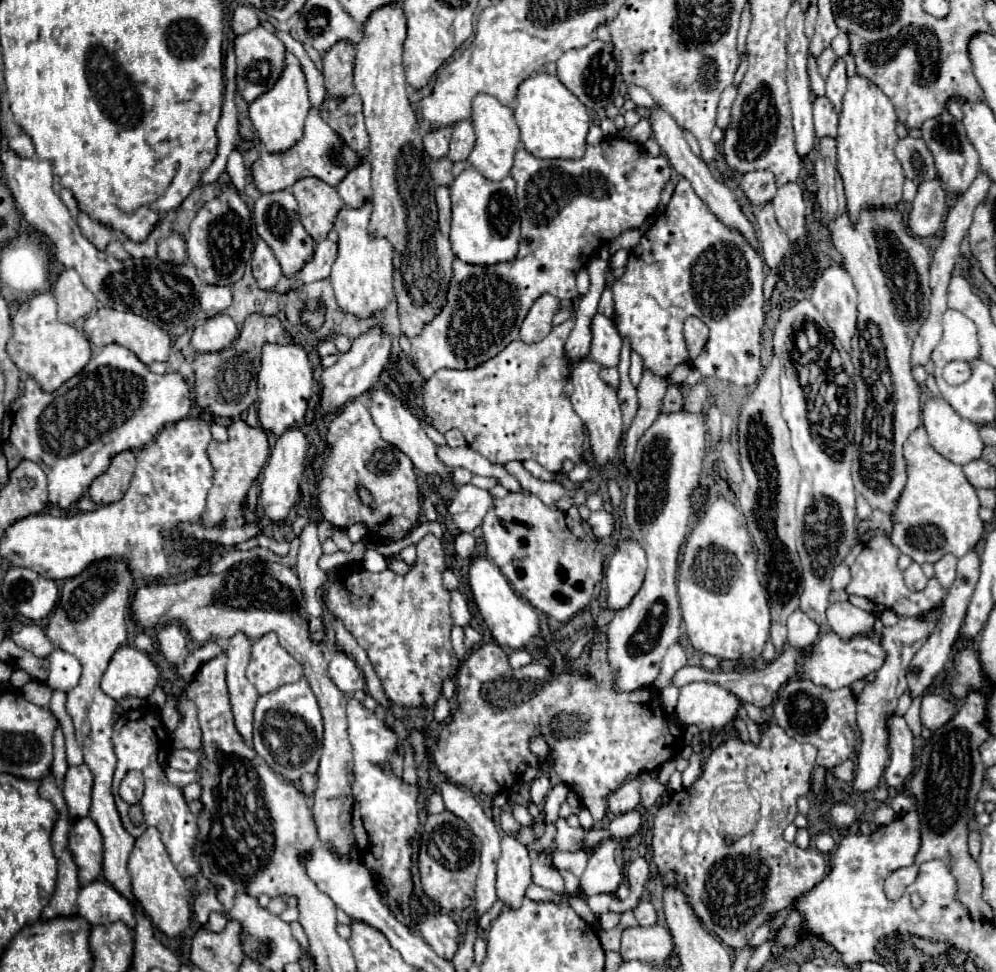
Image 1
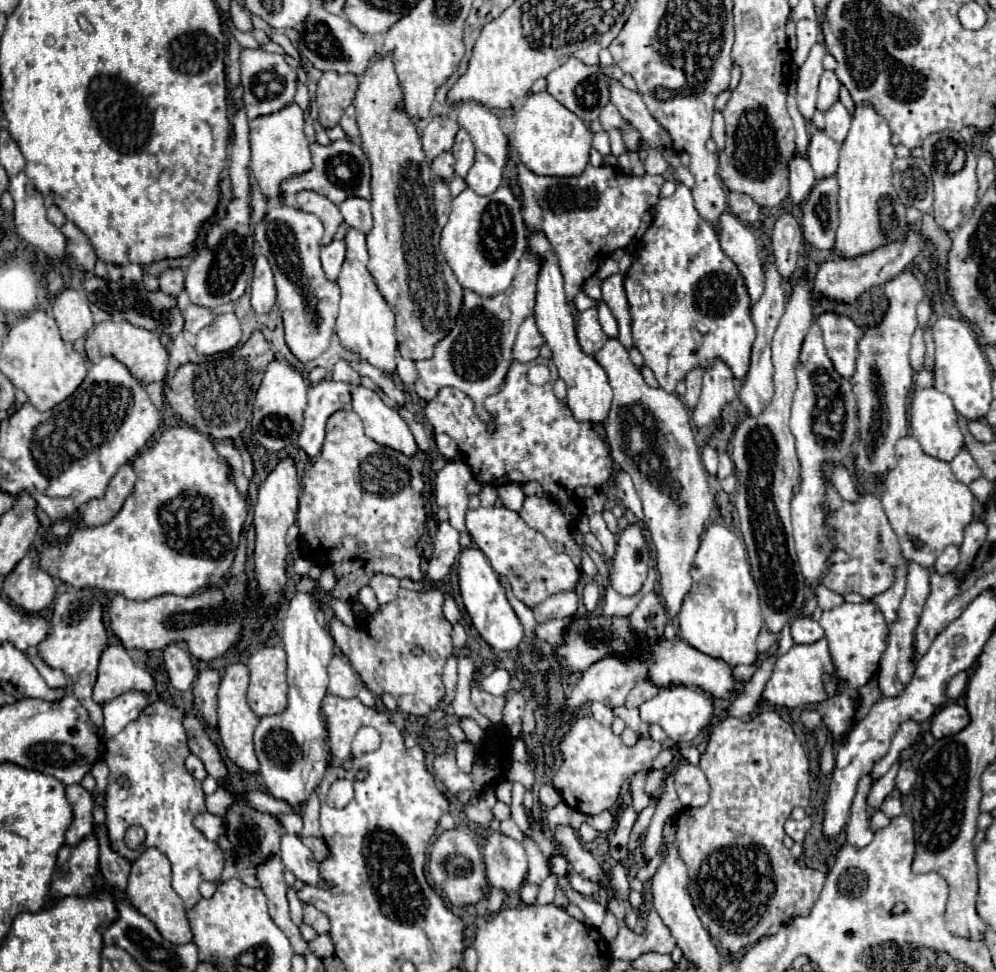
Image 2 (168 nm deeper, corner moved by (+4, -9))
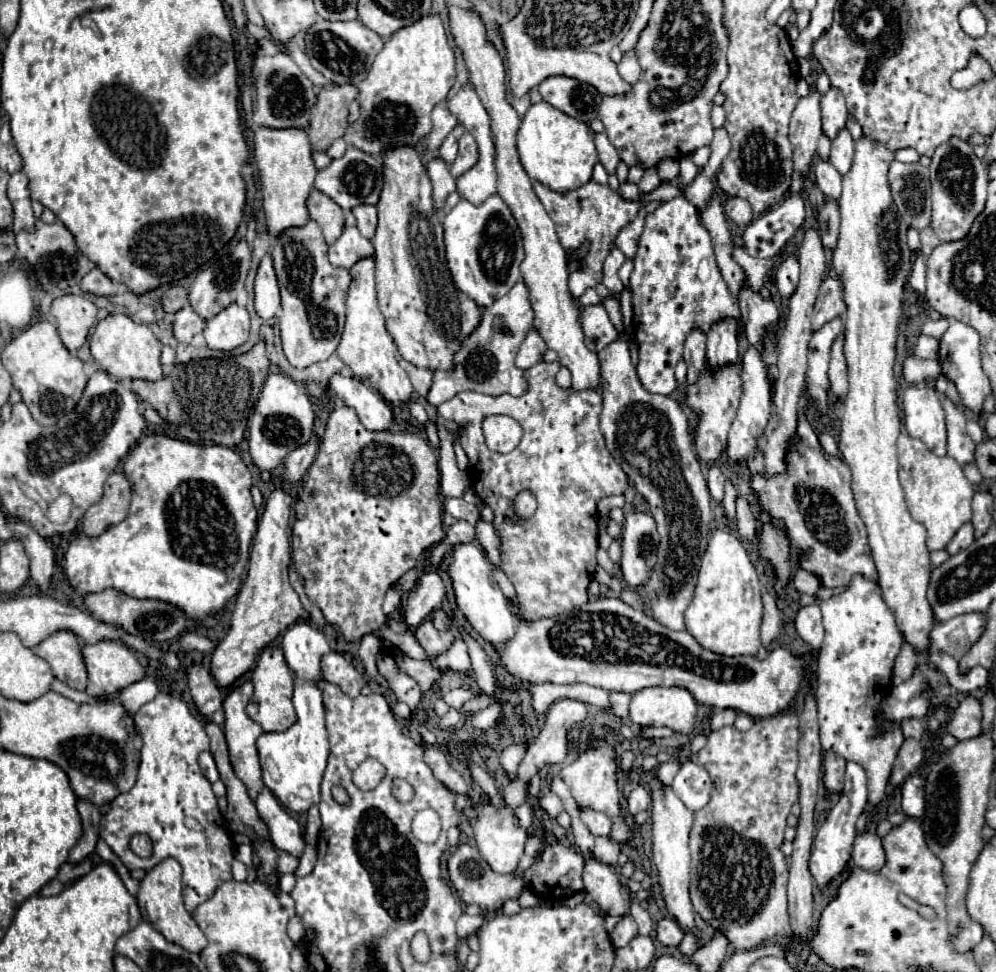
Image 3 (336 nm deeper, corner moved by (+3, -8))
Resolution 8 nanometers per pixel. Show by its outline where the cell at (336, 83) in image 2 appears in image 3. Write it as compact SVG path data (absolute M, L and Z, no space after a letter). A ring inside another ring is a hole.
M328 84L320 88L308 130L312 148L326 150L344 134L348 126L348 106L356 96L358 88L354 84Z

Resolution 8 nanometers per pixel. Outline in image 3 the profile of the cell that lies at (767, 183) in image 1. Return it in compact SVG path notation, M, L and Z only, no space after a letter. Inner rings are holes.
M728 198L724 204L724 210L726 210L726 216L740 226L748 226L754 220L752 206L744 198Z

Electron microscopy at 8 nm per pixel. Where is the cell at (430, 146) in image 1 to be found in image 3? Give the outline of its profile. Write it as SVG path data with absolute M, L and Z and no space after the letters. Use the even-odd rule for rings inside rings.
M438 104L432 110L432 132L426 136L428 150L438 150L444 138L452 132L452 128L456 128L456 124L458 120L448 112L448 108L444 104Z

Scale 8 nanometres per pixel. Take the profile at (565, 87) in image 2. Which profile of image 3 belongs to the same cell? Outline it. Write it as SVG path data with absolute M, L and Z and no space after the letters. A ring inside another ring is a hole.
M550 76L538 86L538 90L548 104L586 124L598 116L604 98L594 86L568 76Z

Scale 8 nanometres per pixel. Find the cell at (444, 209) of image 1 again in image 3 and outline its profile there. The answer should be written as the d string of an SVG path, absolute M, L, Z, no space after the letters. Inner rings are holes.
M440 158L430 160L426 164L426 170L428 170L428 176L434 186L434 206L440 210L444 206L448 194L456 190L456 178L452 178L448 164Z

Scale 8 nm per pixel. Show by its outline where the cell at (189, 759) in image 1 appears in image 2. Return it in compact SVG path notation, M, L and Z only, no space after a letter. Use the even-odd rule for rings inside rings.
M189 755L187 761L185 761L185 765L187 765L187 771L189 771L195 779L203 781L203 779L207 777L207 771L205 771L205 767L203 767L203 761L201 761L197 755Z

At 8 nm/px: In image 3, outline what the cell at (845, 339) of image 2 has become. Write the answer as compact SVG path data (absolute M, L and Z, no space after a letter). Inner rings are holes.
M840 334L832 344L830 370L828 370L832 392L838 396L838 400L842 400L842 396L846 396L848 392L848 370L846 370L846 358L842 348L844 348L844 334Z

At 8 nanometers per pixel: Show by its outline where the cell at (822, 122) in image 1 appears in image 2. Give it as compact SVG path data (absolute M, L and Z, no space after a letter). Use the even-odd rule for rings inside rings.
M815 131L811 135L811 143L807 149L807 159L813 167L815 179L827 179L837 173L837 161L839 161L839 145L831 141L825 131Z

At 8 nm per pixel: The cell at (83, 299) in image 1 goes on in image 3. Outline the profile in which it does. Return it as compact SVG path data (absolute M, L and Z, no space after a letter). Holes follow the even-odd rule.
M64 294L52 302L52 316L56 318L60 338L70 352L76 352L88 338L90 328L96 326L96 306L76 294Z

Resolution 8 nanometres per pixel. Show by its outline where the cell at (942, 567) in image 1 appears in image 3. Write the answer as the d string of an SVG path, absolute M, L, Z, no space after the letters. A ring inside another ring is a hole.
M968 522L968 524L964 524L964 526L956 532L956 536L950 540L950 544L946 546L946 552L948 552L950 556L954 556L956 552L966 550L972 542L974 542L974 528L972 528L972 524Z

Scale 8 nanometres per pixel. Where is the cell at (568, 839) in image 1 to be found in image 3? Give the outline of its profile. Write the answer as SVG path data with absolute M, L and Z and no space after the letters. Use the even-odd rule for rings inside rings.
M586 858L584 862L584 890L600 906L606 916L624 916L626 900L622 896L622 884L612 866L602 864L596 858Z

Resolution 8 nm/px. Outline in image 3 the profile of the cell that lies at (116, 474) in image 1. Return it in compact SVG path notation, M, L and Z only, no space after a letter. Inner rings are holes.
M112 472L104 486L104 496L100 502L92 504L84 518L82 518L82 530L86 536L98 536L108 526L114 526L122 522L130 508L130 484L124 472Z

